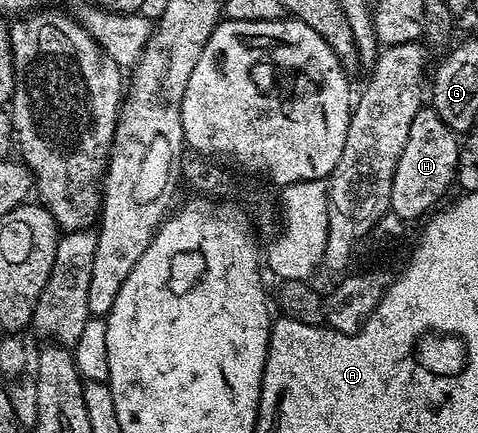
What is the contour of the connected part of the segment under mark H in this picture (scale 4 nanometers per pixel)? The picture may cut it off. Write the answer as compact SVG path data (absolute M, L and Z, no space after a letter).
M431 106L421 107L412 121L408 141L393 175L389 208L391 214L398 216L405 223L410 223L426 211L431 212L455 180L458 151L457 134L450 130Z

